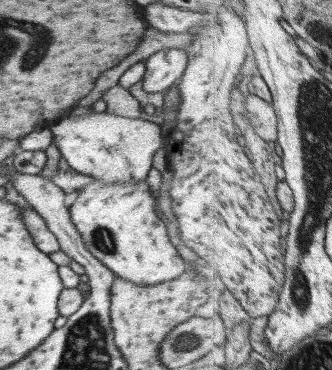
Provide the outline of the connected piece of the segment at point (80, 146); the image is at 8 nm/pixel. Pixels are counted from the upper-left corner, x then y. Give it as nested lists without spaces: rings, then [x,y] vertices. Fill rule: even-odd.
[[[91,111],[84,116],[62,116],[49,125],[49,130],[51,143],[59,148],[61,157],[73,171],[106,184],[114,184],[146,178],[152,155],[164,146],[158,121],[139,115],[116,116],[106,111]]]

